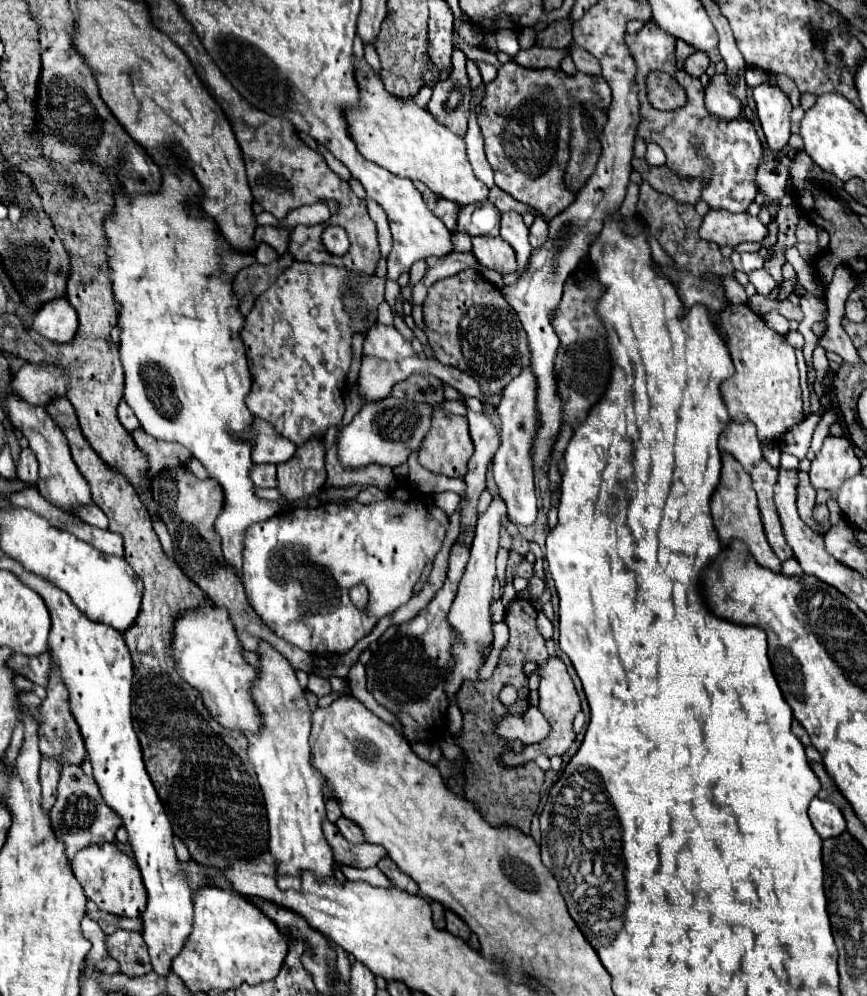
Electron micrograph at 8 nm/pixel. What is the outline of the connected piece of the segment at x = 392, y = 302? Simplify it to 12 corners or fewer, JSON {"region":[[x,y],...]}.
{"region":[[386,276],[386,302],[393,312],[400,286]]}

